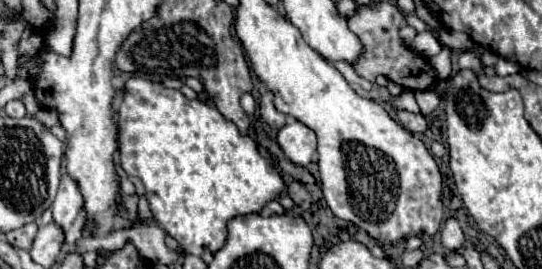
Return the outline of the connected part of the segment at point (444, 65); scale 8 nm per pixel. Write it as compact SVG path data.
M443 47L441 52L429 59L430 64L435 69L438 79L446 79L452 73L450 56L454 52L453 49Z

